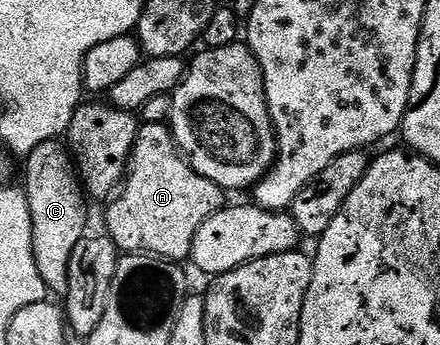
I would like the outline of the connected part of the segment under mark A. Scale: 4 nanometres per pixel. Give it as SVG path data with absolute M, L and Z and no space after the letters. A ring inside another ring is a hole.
M143 123L132 147L125 182L106 208L107 234L120 252L187 261L197 229L210 215L223 210L223 198L223 188L201 177L179 154L167 123Z

